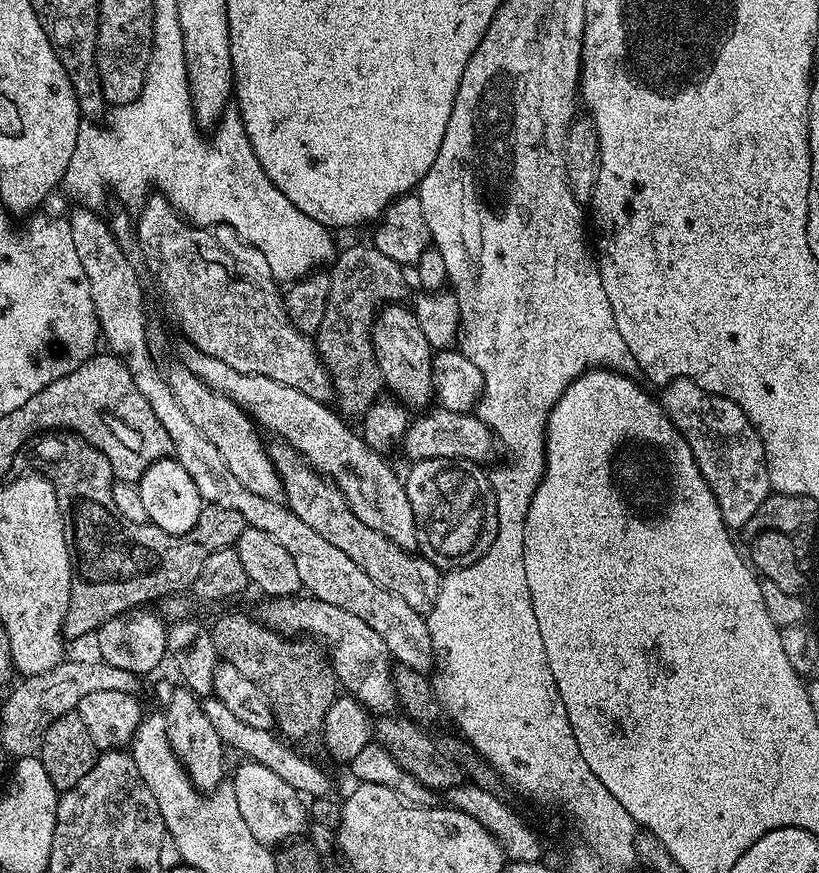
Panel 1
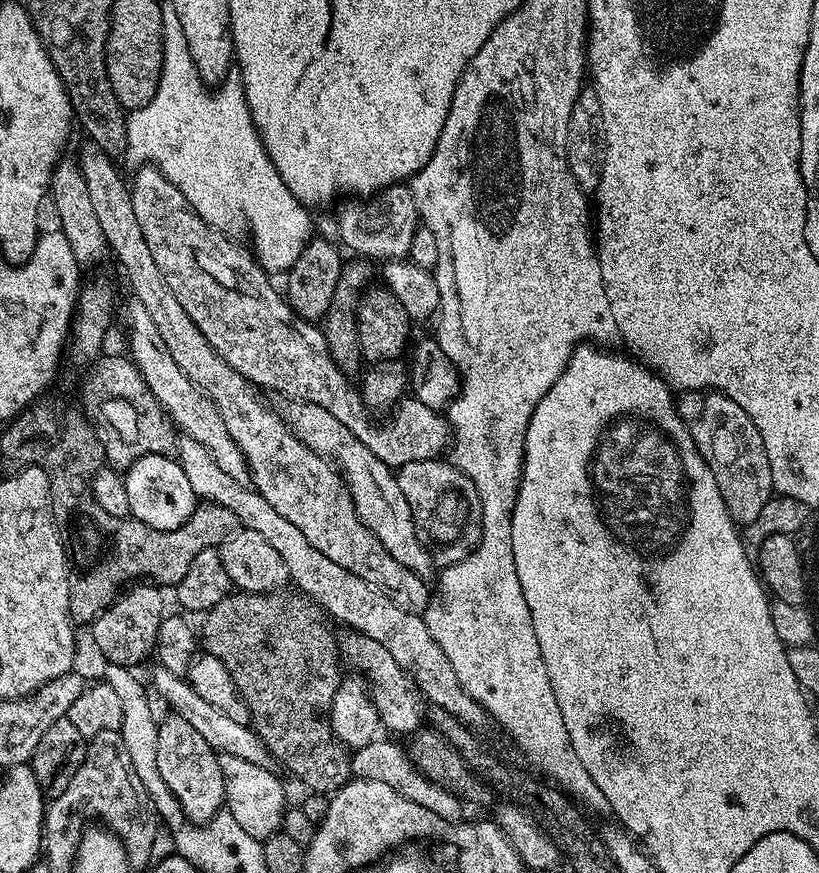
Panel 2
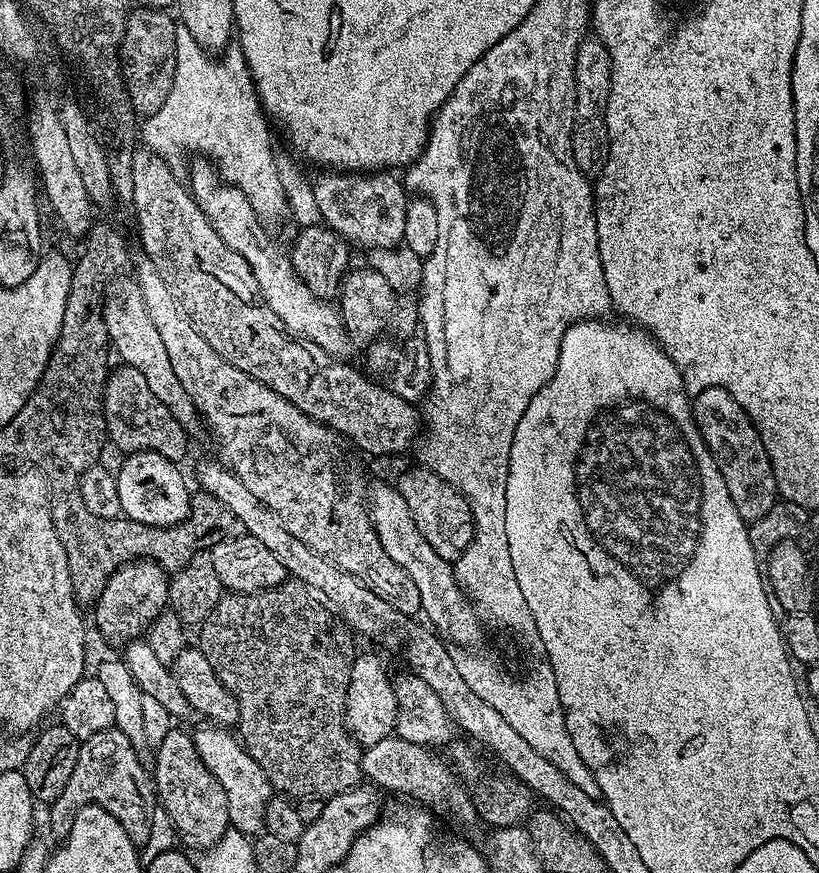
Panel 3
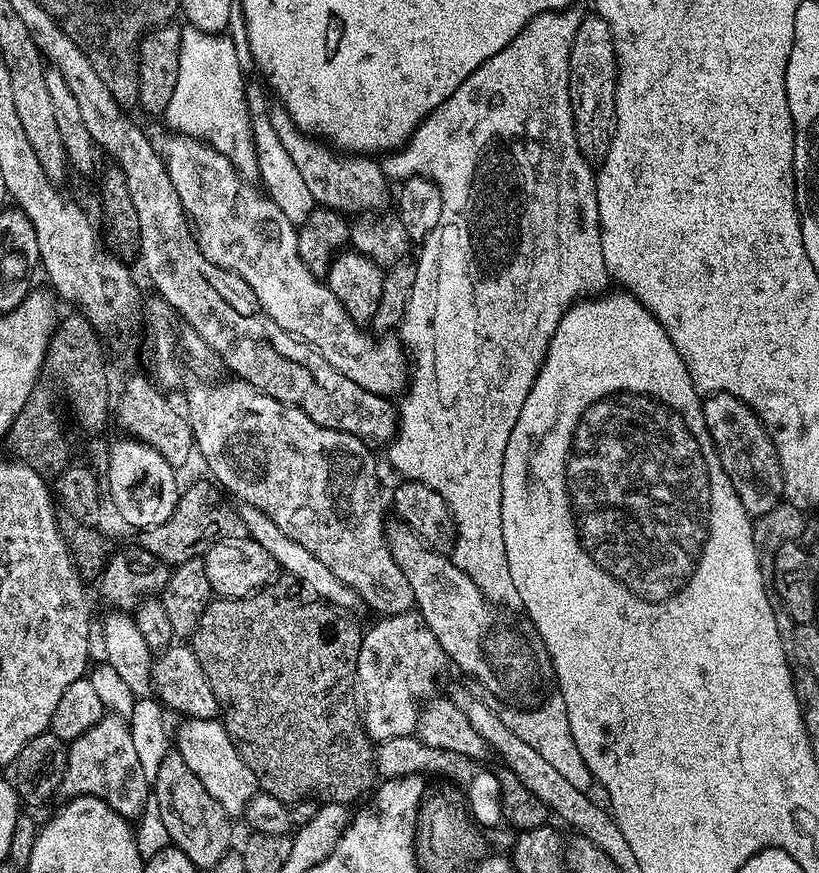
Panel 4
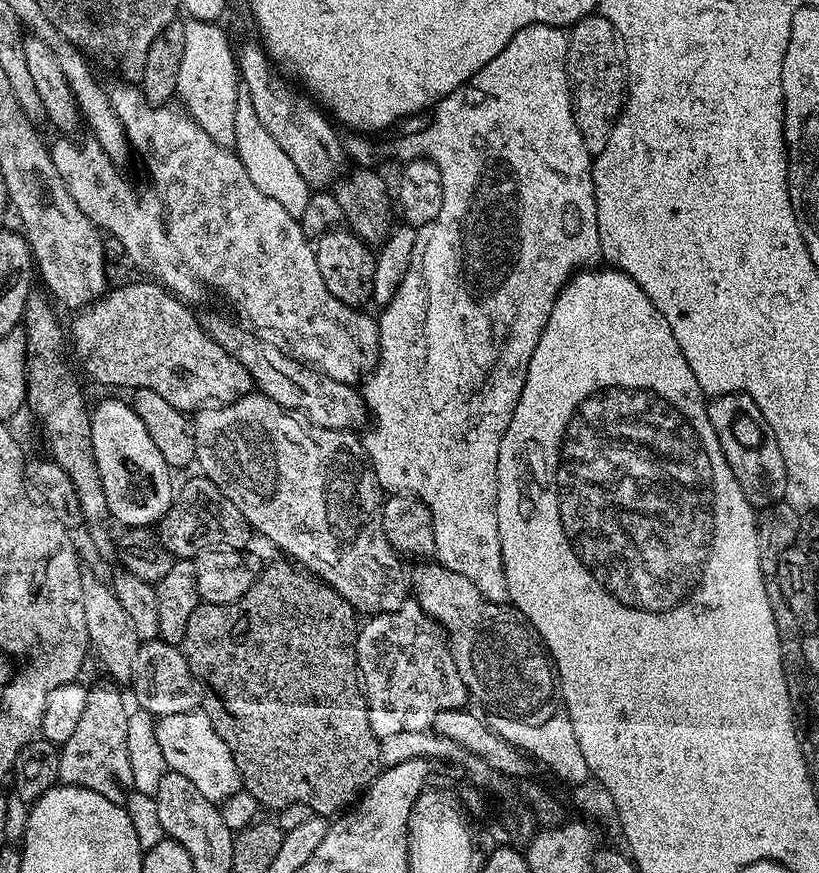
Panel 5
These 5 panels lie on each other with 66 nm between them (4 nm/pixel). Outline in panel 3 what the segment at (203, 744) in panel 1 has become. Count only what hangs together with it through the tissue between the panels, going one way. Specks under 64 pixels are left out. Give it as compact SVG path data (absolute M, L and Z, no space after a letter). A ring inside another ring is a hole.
M173 730L162 738L160 745L155 748L156 756L156 796L160 799L160 804L164 807L164 812L168 815L170 823L176 827L176 832L192 848L196 850L207 850L214 847L229 831L228 807L226 806L226 794L212 774L206 770L206 766L198 758L196 753L196 742L191 735L188 736L179 730Z

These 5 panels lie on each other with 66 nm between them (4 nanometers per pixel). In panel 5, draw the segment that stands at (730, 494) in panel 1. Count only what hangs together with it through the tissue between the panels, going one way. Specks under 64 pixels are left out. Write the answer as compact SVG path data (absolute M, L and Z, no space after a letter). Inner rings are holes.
M731 392L708 400L708 417L714 434L718 434L722 454L752 507L759 510L781 503L786 494L786 462L782 462L774 430L770 430L756 403L744 392Z

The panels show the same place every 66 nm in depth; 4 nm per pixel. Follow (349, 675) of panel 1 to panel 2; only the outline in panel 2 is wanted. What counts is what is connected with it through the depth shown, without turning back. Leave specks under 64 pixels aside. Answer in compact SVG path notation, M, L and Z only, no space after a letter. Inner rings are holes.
M345 631L345 636L339 637L340 655L343 663L348 664L353 673L359 674L366 681L370 689L372 700L376 703L376 709L380 715L381 725L385 729L389 728L392 732L405 732L411 734L421 727L420 724L426 720L426 701L424 693L420 691L419 686L394 662L394 657L390 655L390 650L382 646L382 642L374 642L361 632Z

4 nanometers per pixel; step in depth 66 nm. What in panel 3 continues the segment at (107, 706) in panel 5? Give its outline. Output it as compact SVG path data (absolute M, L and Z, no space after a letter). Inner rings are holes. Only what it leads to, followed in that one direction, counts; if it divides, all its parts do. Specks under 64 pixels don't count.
M114 726L94 734L83 741L78 754L78 766L74 766L74 774L70 774L70 782L66 782L66 790L47 809L48 824L57 838L68 835L77 814L88 804L97 804L102 810L114 814L130 834L130 838L138 846L144 846L148 835L152 832L152 812L148 809L148 796L140 789L136 776L144 772L144 764L136 753L137 745L125 732Z

